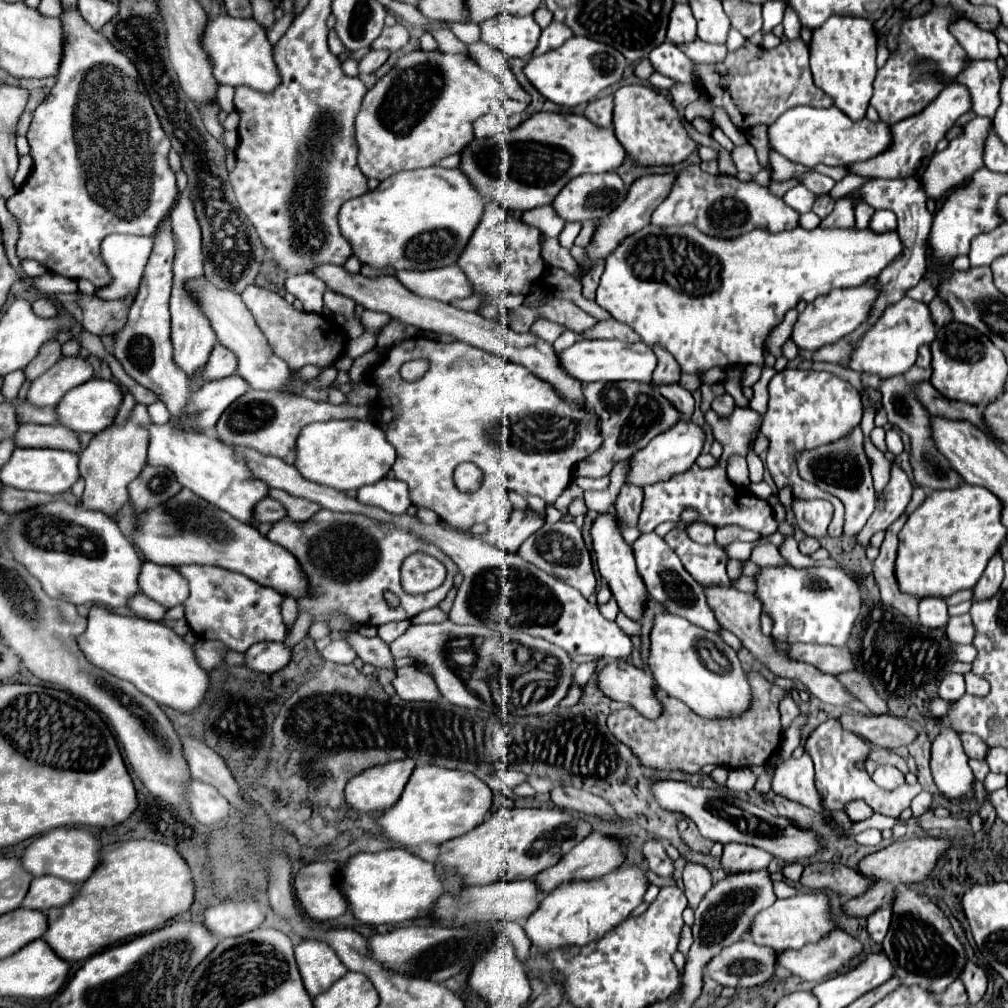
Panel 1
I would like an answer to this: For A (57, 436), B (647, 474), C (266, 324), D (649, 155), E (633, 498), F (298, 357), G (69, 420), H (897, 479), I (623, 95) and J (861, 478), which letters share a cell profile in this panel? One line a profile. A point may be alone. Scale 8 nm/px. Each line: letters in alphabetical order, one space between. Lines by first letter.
A
B
C F
D I
E
G
H
J

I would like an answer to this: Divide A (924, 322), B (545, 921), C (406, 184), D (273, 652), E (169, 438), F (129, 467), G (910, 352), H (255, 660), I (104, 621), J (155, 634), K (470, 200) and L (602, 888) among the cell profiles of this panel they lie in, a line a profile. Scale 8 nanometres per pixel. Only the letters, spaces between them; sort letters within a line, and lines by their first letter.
A G
B L
C K
D H
E
F
I J

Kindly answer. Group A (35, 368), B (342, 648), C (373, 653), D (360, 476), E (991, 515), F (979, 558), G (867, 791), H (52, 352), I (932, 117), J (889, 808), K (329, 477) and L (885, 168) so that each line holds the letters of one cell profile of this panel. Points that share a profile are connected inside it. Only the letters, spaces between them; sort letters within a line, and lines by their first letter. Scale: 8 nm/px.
A H
B
C
D K
E F
G J
I L

